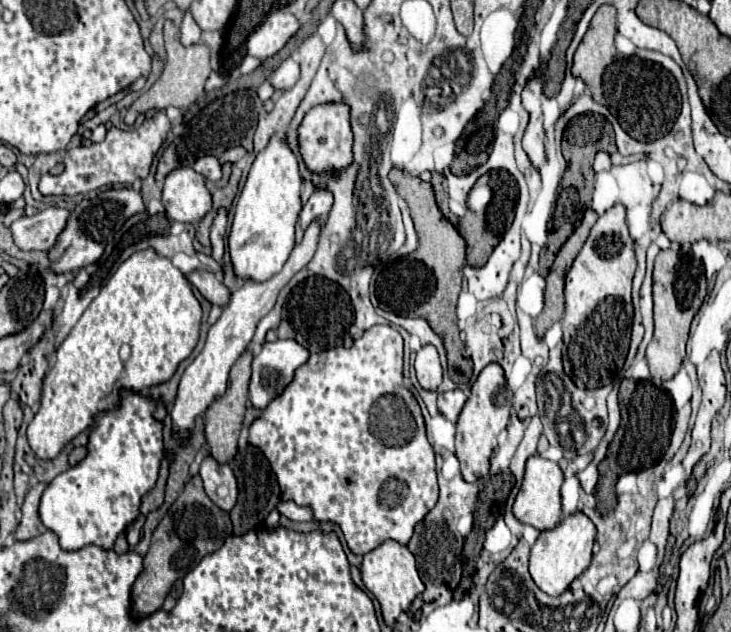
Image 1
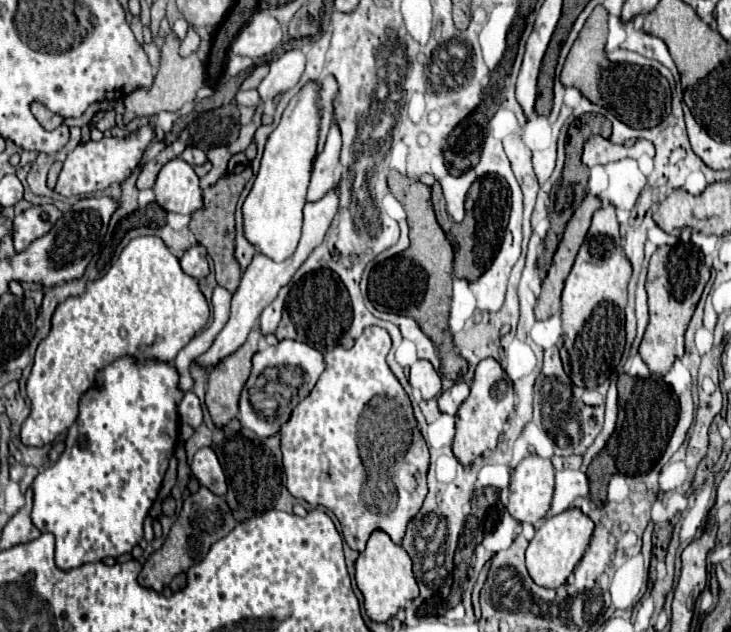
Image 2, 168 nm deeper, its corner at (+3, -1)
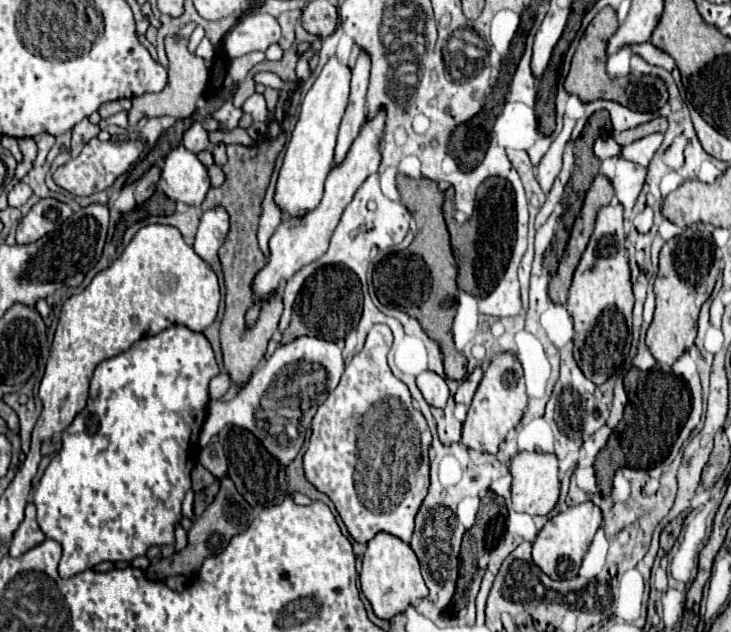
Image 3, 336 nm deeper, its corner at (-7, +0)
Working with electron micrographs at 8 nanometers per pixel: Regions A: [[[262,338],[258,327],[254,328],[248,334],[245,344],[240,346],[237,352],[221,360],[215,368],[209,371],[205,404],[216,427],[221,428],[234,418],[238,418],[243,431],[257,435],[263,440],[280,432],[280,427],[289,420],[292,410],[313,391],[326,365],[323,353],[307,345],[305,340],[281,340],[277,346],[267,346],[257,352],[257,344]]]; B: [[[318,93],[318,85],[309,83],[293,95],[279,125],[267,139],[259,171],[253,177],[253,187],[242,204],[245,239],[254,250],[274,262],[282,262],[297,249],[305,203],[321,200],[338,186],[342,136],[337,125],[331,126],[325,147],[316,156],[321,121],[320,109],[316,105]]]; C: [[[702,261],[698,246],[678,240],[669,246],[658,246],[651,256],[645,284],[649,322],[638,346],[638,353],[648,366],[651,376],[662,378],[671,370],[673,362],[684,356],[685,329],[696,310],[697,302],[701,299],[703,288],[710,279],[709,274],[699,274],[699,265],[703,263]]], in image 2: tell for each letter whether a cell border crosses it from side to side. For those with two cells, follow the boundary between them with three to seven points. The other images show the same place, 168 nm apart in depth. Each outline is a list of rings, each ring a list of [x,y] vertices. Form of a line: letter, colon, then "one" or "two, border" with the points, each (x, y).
A: two, border (257, 352), (252, 356), (250, 371), (239, 395), (237, 404), (238, 417)
B: two, border (316, 156), (311, 167), (311, 175), (305, 195), (306, 202)
C: one

